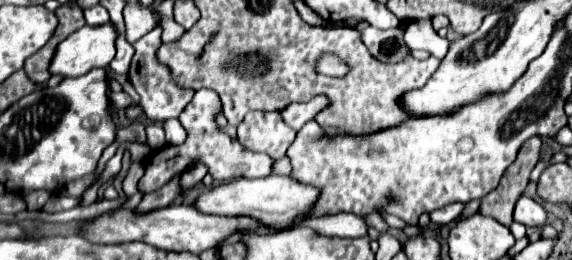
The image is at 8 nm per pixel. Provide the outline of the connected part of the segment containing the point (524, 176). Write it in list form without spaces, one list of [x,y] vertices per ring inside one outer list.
[[[534,136],[530,138],[524,148],[520,148],[520,156],[508,166],[508,172],[500,178],[500,184],[488,192],[480,200],[480,214],[490,216],[498,220],[504,226],[510,226],[512,220],[512,208],[516,200],[522,196],[526,184],[530,182],[530,172],[540,160],[540,148],[542,148],[542,138]]]

